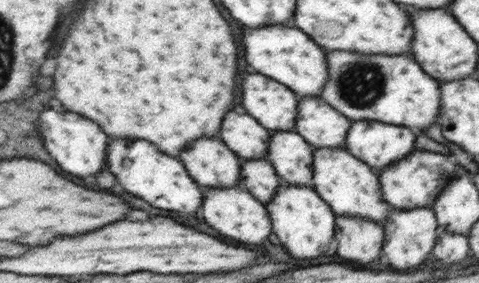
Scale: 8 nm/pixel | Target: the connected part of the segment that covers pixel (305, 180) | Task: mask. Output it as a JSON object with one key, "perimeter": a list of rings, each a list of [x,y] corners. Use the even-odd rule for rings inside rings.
{"perimeter":[[[296,131],[271,132],[266,160],[287,184],[313,186],[315,148]]]}

